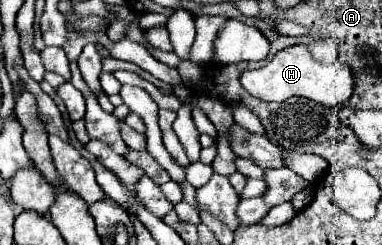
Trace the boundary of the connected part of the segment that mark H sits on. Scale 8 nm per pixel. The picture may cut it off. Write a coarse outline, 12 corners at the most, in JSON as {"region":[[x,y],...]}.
{"region":[[308,46],[280,50],[242,72],[254,98],[292,96],[342,106],[350,68],[316,62]]}

